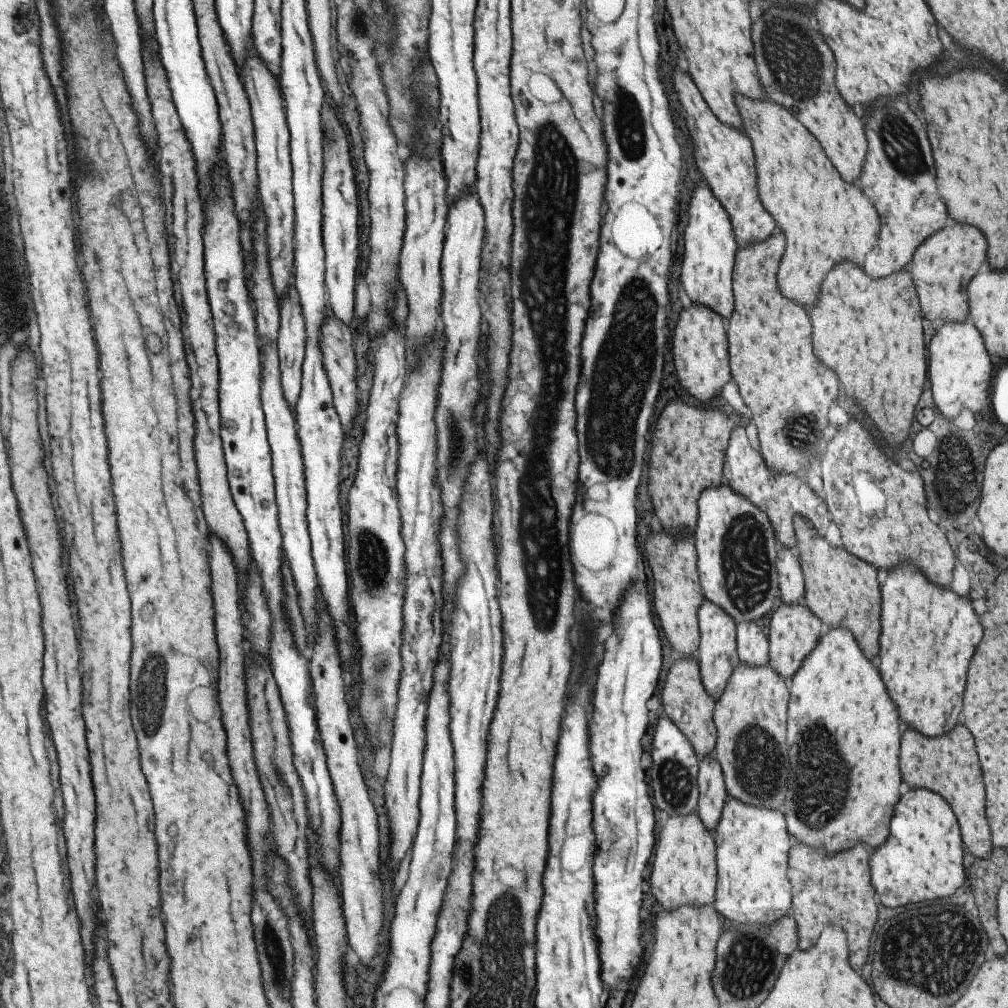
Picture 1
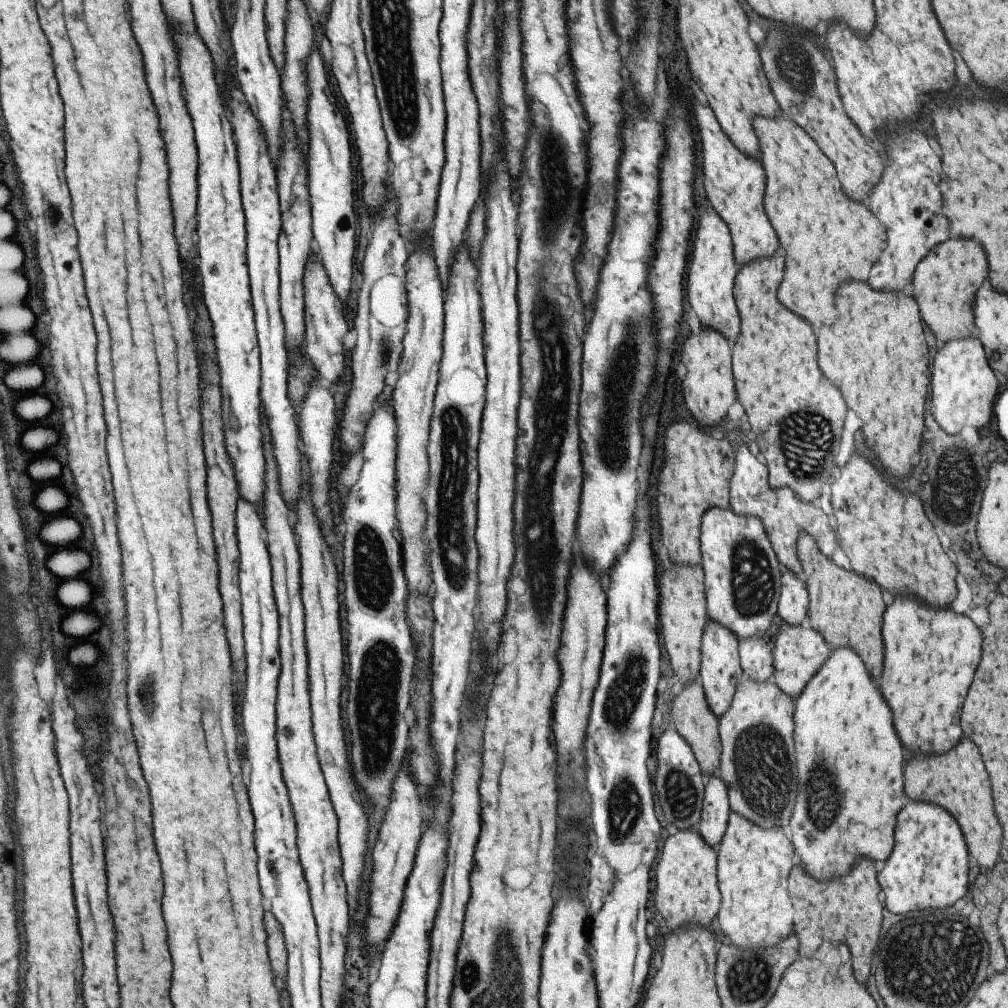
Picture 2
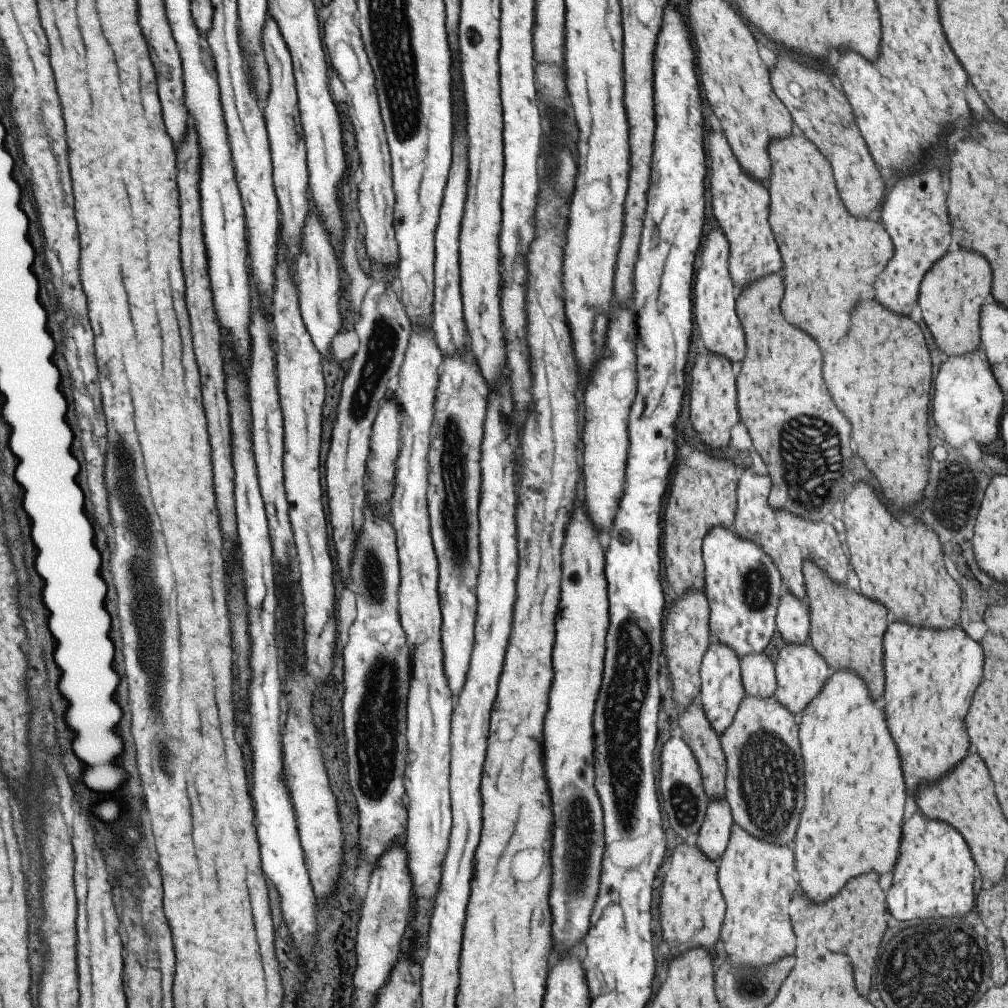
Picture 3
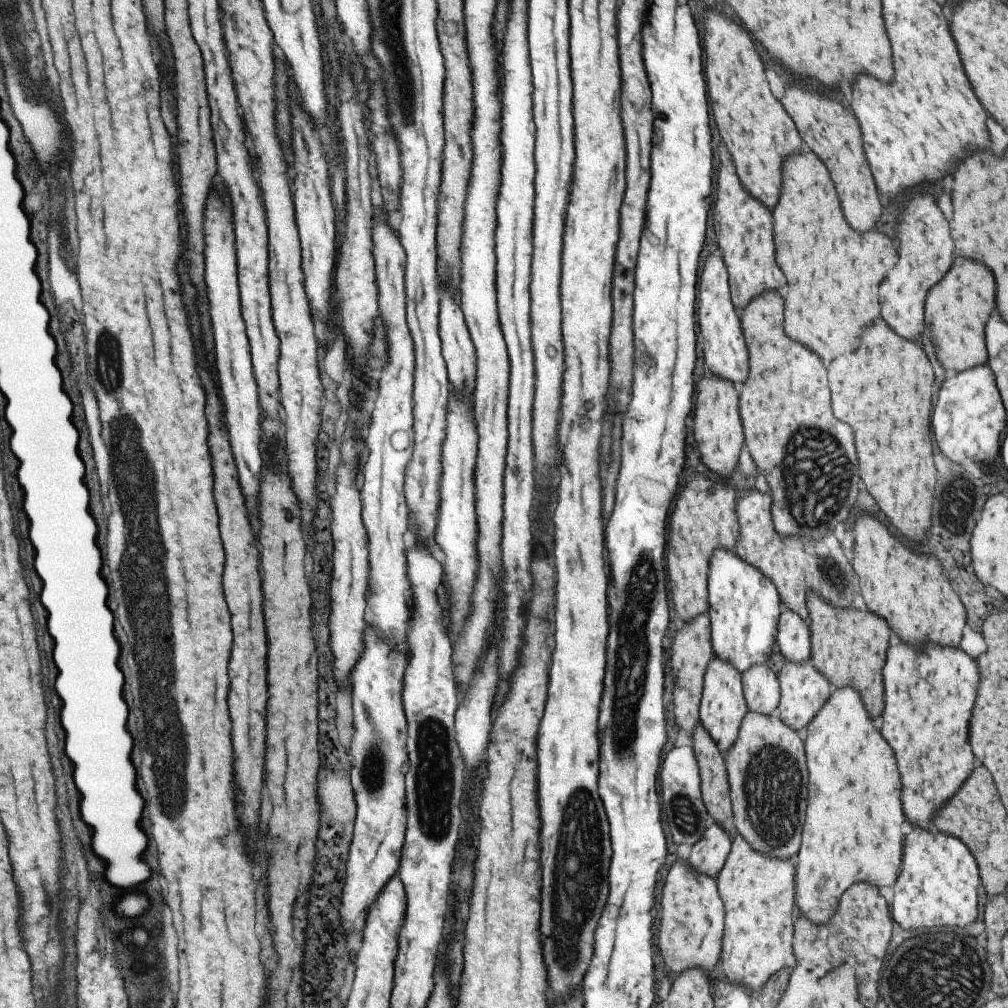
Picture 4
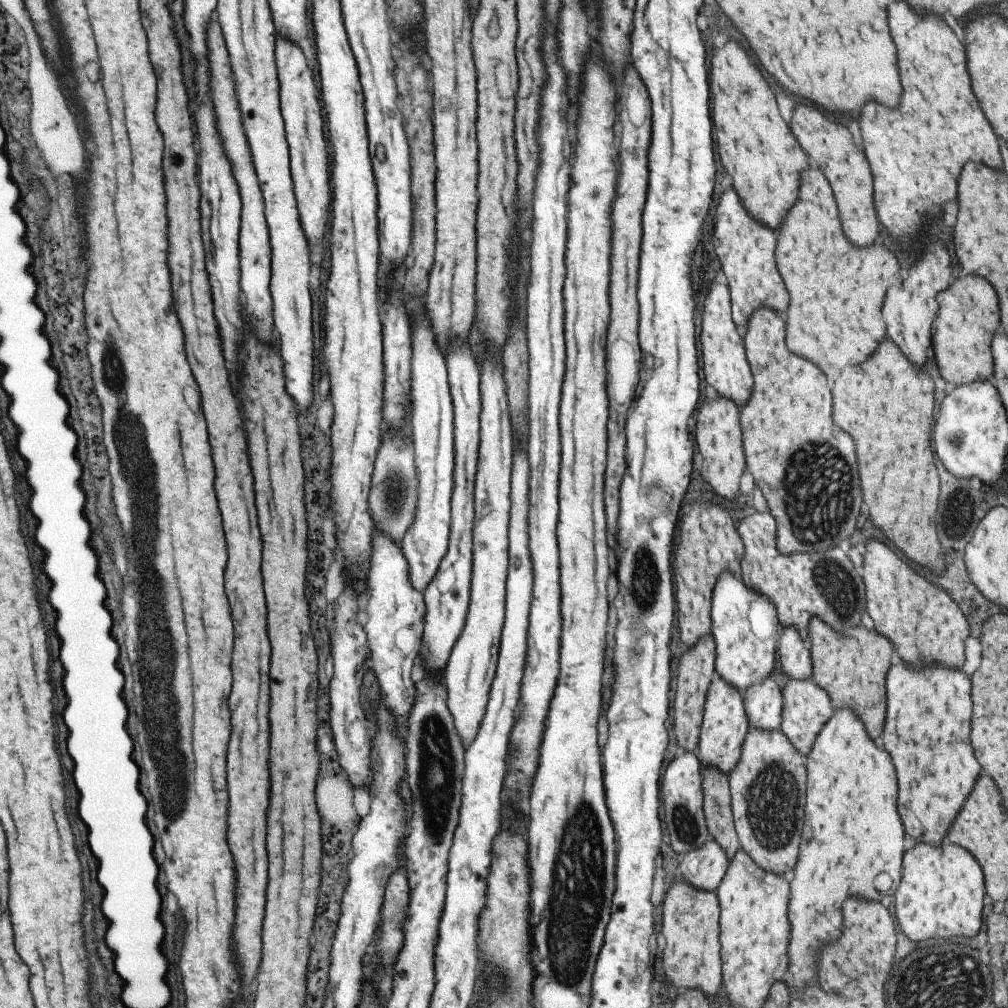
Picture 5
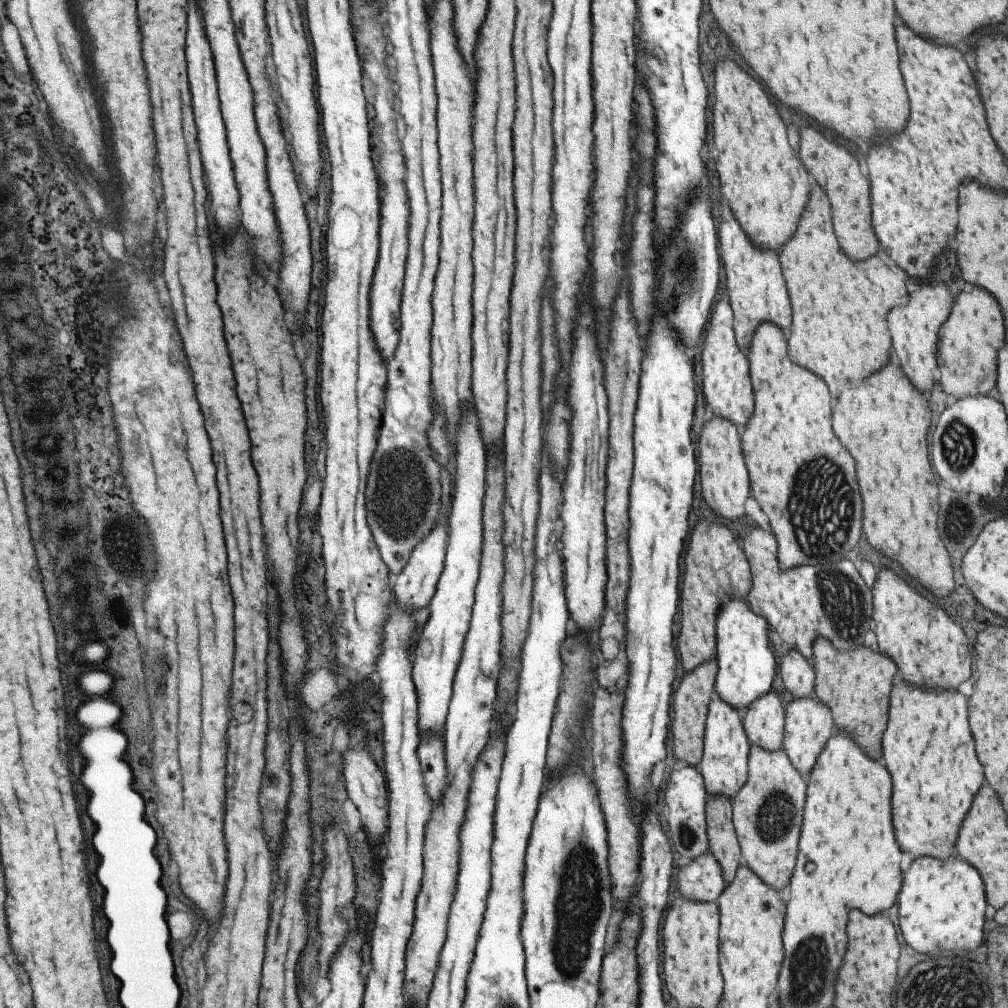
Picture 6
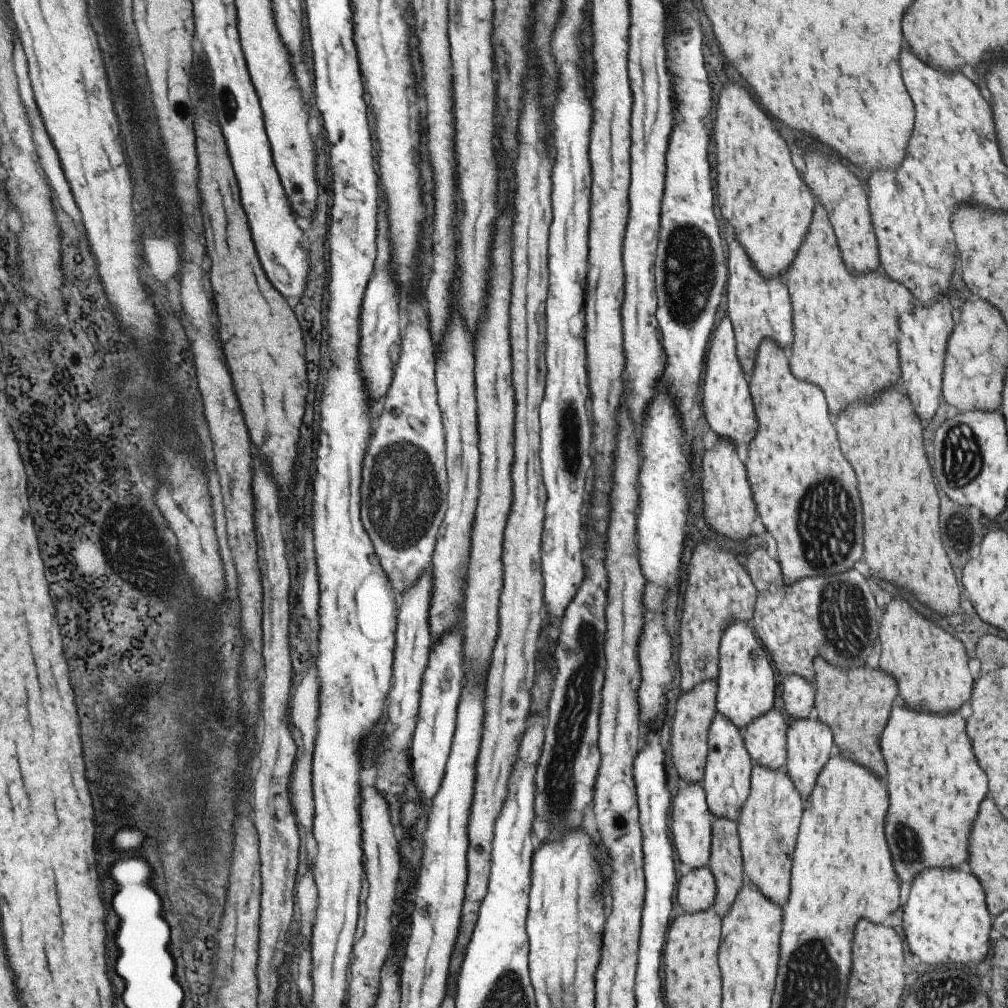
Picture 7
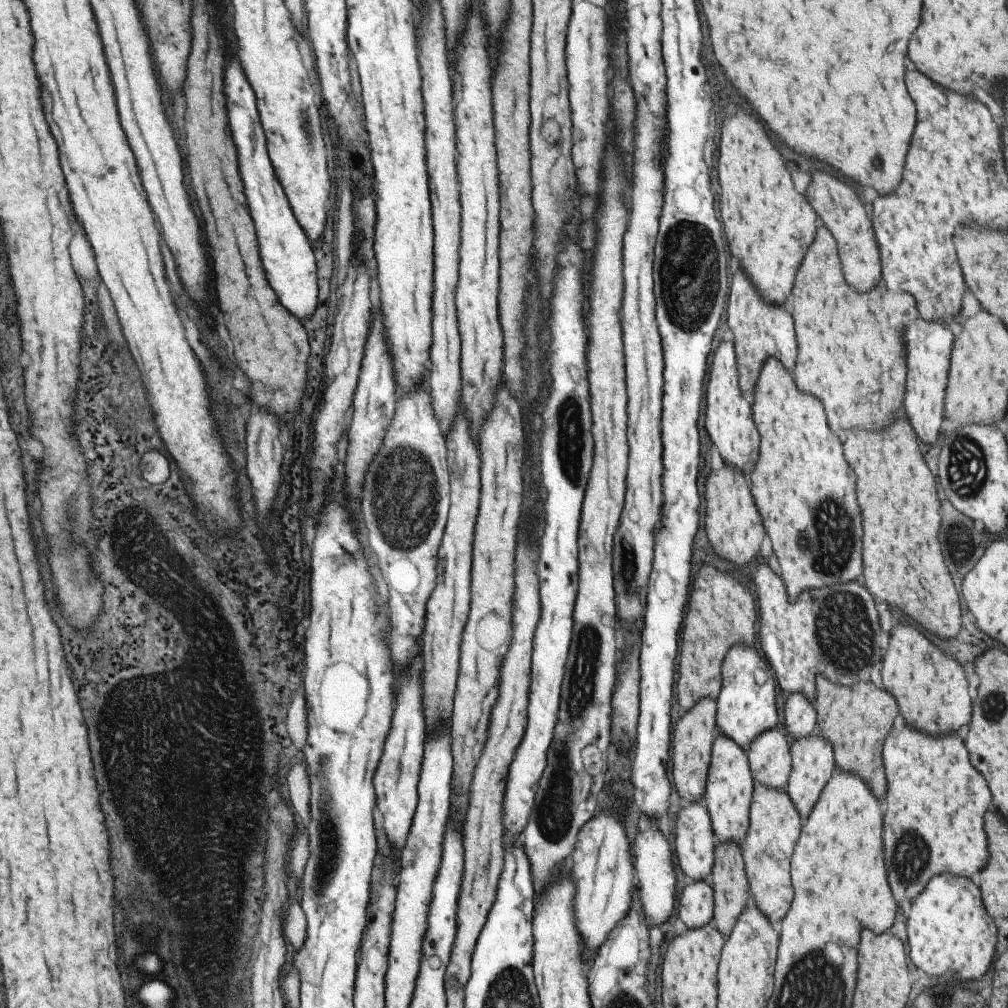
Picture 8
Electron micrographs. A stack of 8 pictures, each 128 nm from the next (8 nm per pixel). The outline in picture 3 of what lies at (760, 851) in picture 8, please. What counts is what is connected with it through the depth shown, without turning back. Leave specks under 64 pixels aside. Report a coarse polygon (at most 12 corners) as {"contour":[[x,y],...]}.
{"contour":[[744,695],[719,735],[732,822],[777,846],[803,810],[798,718]]}

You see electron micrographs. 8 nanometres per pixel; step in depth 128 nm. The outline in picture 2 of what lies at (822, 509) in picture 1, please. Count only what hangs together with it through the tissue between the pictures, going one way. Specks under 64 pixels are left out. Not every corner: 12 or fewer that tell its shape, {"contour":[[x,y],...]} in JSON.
{"contour":[[743,443],[734,454],[730,509],[761,522],[781,569],[802,574],[797,534],[831,558],[836,528],[783,486]]}

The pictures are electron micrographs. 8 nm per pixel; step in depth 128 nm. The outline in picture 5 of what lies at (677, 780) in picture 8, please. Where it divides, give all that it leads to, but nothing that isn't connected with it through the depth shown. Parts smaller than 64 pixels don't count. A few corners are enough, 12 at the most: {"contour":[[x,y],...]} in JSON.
{"contour":[[711,634],[679,656],[673,732],[679,752],[699,742],[714,673]]}

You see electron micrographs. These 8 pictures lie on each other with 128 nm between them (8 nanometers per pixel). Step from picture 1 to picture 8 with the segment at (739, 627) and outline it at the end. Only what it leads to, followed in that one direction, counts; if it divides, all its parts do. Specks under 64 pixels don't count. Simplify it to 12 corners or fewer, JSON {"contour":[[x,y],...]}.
{"contour":[[775,728],[744,750],[754,784],[784,790],[787,740]]}

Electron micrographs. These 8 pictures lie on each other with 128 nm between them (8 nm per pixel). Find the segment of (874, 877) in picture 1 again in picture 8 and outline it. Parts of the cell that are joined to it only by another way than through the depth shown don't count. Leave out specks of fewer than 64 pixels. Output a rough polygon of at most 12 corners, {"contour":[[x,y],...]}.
{"contour":[[933,876],[905,922],[927,976],[980,980],[997,923],[967,878]]}

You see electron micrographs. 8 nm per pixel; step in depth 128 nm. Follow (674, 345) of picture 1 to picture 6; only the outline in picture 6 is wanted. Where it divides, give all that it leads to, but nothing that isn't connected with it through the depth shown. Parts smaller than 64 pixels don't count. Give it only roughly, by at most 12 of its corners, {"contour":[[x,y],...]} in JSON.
{"contour":[[713,416],[698,441],[705,504],[739,520],[750,495],[737,428]]}

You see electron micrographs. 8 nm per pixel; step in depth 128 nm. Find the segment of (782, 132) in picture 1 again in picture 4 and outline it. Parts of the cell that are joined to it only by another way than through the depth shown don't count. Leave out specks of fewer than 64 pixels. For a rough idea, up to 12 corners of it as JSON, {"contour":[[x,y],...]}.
{"contour":[[805,148],[771,214],[783,330],[827,366],[879,320],[897,249]]}

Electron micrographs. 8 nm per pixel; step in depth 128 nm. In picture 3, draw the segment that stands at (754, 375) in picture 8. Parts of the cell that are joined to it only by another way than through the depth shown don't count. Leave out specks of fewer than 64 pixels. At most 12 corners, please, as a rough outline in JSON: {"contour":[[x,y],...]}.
{"contour":[[711,132],[711,214],[735,288],[779,272],[767,190]]}

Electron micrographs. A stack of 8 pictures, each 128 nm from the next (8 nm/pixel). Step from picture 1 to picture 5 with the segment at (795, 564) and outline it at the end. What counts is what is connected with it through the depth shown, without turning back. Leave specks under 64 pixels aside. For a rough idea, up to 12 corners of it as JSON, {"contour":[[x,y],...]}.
{"contour":[[793,628],[777,640],[779,666],[793,680],[807,680],[812,662]]}

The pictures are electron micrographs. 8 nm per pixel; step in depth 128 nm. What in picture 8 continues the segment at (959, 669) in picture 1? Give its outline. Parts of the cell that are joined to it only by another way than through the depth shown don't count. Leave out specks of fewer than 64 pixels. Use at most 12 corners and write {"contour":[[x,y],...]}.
{"contour":[[955,734],[883,741],[895,902],[987,862],[981,774]]}

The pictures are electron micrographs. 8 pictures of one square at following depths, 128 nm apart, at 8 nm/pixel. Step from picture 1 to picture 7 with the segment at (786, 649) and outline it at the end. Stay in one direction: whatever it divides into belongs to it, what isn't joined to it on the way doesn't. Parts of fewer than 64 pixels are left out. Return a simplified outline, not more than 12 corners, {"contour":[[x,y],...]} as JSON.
{"contour":[[814,715],[786,728],[783,769],[801,794],[833,753]]}

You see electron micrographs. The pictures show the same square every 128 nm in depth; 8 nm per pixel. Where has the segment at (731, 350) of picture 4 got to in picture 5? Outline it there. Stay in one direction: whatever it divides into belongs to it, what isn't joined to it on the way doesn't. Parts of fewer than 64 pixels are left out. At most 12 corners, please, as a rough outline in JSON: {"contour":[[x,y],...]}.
{"contour":[[711,282],[701,308],[701,368],[717,396],[753,388],[730,294]]}

